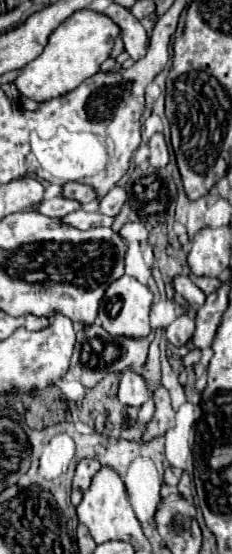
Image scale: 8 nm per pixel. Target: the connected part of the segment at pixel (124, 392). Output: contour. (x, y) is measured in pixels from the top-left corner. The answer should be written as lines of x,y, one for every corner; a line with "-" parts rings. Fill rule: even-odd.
123,370
119,382
119,402
125,406
143,406
149,398
151,392
145,378
133,370

